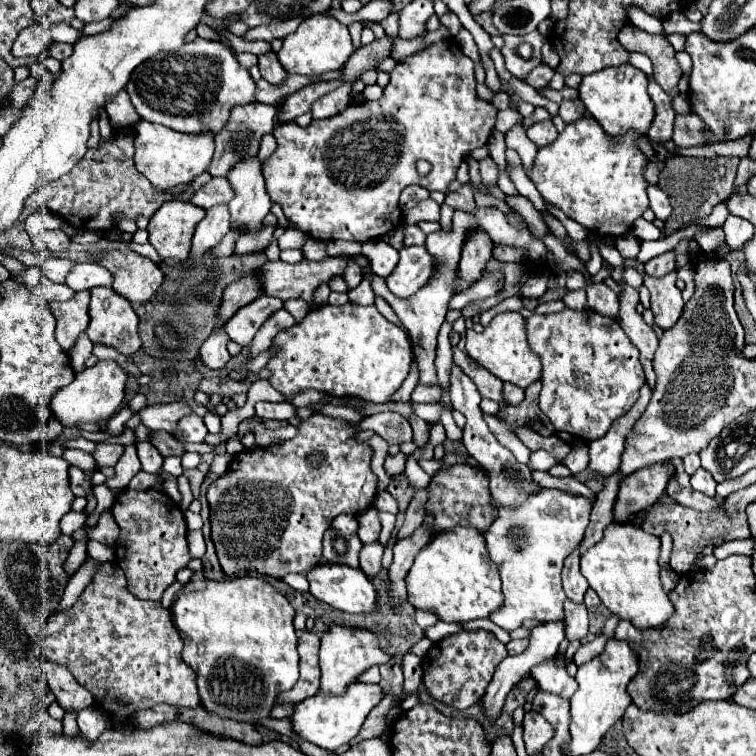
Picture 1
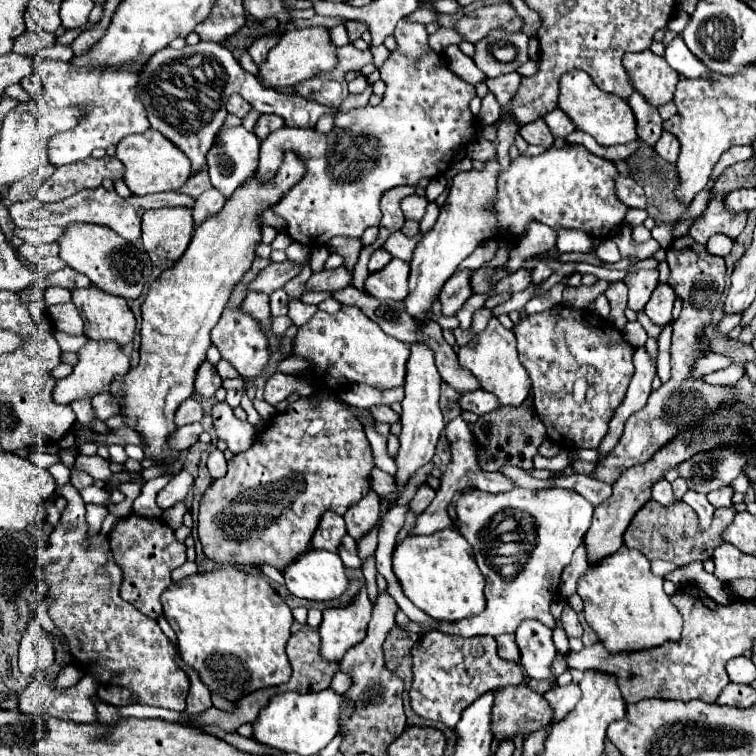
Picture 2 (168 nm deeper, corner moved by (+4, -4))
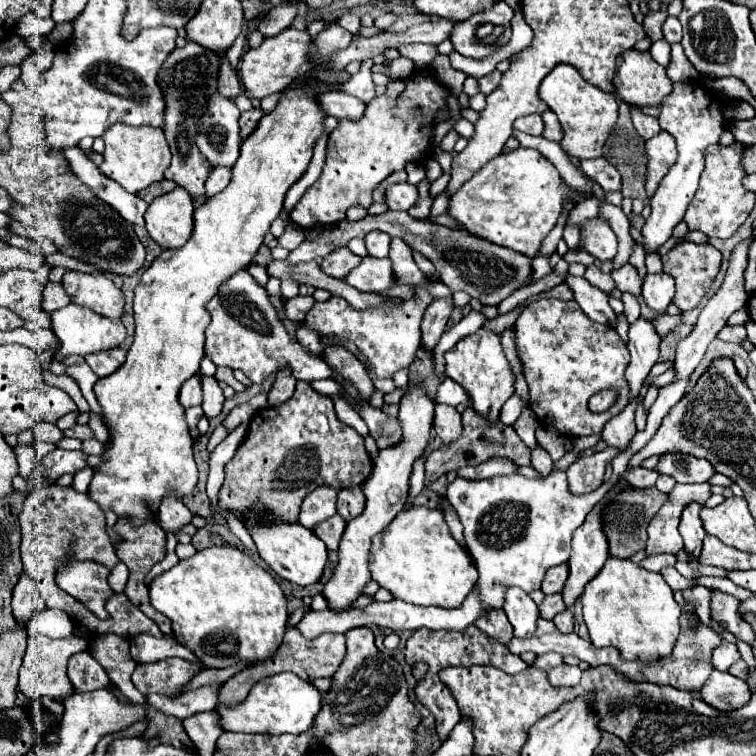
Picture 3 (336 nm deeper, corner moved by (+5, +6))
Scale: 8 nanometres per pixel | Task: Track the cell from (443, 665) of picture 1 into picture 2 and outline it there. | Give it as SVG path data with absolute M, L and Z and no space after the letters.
M429 631L413 645L413 687L411 707L413 711L431 721L443 721L447 727L455 727L463 709L471 705L479 695L493 691L495 687L519 685L523 671L517 663L505 661L497 655L495 637L477 635L475 639L463 639L457 635L443 635L441 631Z

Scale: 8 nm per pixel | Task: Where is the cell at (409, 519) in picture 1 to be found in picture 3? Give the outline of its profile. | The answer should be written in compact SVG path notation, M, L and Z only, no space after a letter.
M470 407L462 415L462 427L464 427L462 435L456 441L442 445L428 455L428 459L426 459L426 481L436 481L440 475L444 475L452 469L460 469L466 465L480 465L492 457L504 457L516 465L530 465L530 449L516 435L514 427L506 427L500 421L490 425L488 421L482 421L482 417L478 417L474 413L474 409L470 409Z

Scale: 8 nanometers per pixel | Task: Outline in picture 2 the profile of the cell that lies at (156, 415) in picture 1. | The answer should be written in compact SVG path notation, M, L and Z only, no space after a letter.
M189 397L177 411L175 411L175 425L181 427L181 425L189 425L189 423L195 423L195 421L201 421L203 417L203 411L201 411L201 403L193 397Z

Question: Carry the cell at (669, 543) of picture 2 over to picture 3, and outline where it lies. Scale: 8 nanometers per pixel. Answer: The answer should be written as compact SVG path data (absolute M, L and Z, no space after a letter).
M626 487L608 501L608 505L602 509L602 531L610 545L610 557L624 559L646 547L646 525L662 507L662 503L666 503L666 493L660 493L656 487Z

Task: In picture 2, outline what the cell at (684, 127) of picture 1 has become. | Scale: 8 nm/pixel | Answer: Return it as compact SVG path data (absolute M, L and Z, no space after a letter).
M663 131L661 139L655 143L655 151L657 151L663 159L667 159L667 161L671 161L671 163L677 161L679 149L681 149L681 147L679 147L679 139L677 139L673 133L669 133L669 131Z

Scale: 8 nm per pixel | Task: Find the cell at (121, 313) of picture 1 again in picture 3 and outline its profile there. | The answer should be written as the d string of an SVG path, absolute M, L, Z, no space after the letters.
M66 271L62 277L62 287L74 303L86 305L112 321L122 317L124 295L104 273Z

